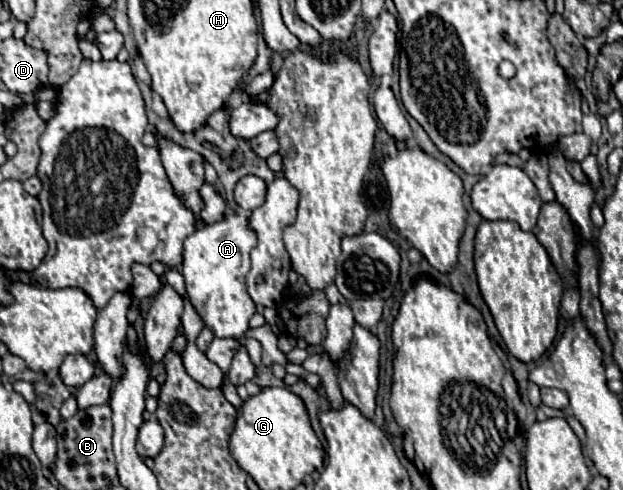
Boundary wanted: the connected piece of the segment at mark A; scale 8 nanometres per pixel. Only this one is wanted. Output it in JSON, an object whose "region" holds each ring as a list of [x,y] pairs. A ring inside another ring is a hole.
{"region":[[[229,213],[221,223],[197,229],[185,239],[181,273],[185,277],[187,299],[215,337],[241,339],[243,333],[249,329],[247,323],[255,313],[255,303],[247,293],[245,275],[249,271],[249,255],[255,245],[257,237],[249,229],[249,221],[235,213]]]}

